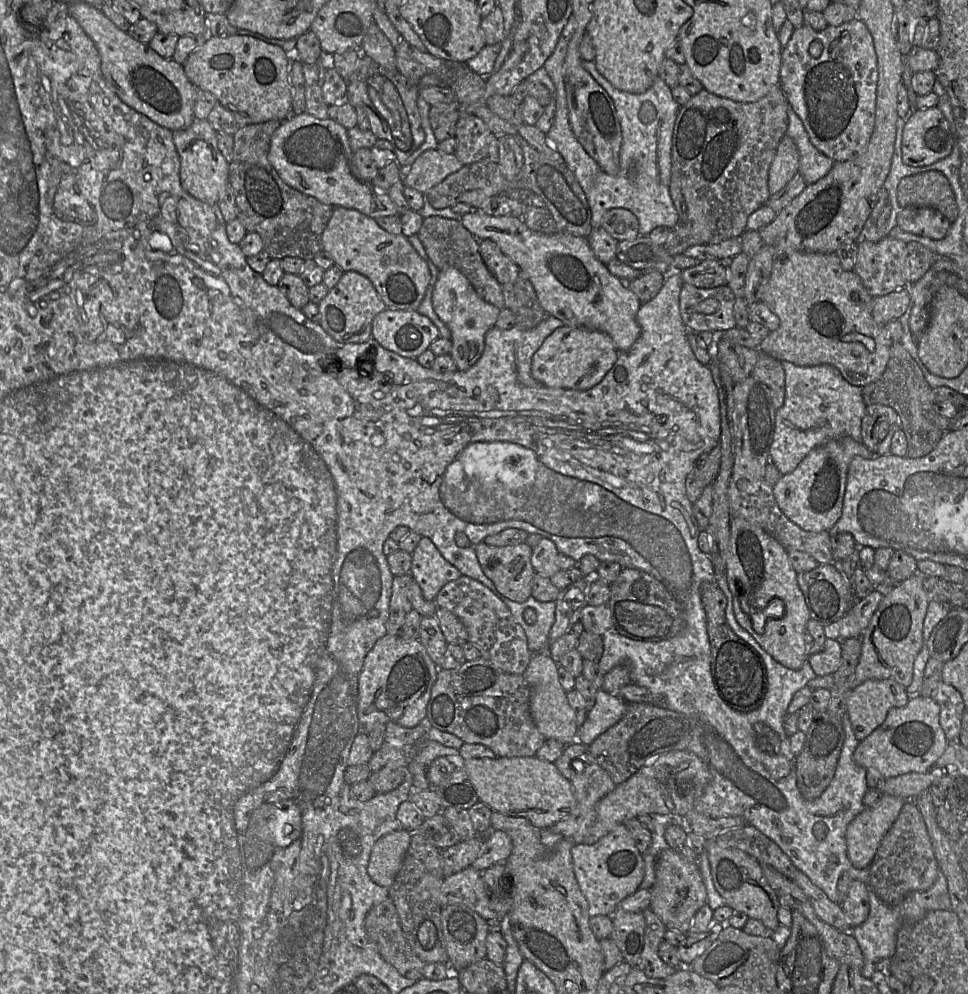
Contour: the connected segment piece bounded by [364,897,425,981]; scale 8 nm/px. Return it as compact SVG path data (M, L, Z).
M388 897L367 913L364 927L374 941L382 958L405 978L423 978L425 963L414 953L400 924L396 907Z

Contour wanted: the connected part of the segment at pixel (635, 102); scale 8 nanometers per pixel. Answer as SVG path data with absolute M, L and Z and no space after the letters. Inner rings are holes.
M572 14L565 25L557 45L546 60L544 67L555 87L555 116L546 138L562 156L569 170L583 189L590 210L593 229L601 227L603 215L612 208L624 208L632 212L639 223L639 236L648 234L657 227L674 228L680 221L672 201L669 184L671 181L671 152L675 121L681 107L673 98L671 88L658 76L654 84L644 93L622 92L611 85L597 70L594 61L583 60L583 68L610 96L622 131L620 169L618 174L609 175L602 171L575 138L568 119L568 108L564 86L564 63L568 45L576 30L577 22Z

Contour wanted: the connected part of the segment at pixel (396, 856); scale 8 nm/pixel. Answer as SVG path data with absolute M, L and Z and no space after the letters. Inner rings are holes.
M400 829L376 841L367 866L367 872L376 884L387 889L393 884L409 848L411 835L411 832Z

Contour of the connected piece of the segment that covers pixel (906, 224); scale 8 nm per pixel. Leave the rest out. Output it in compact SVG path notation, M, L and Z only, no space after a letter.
M901 208L896 225L906 232L939 240L946 236L951 222L932 208Z

